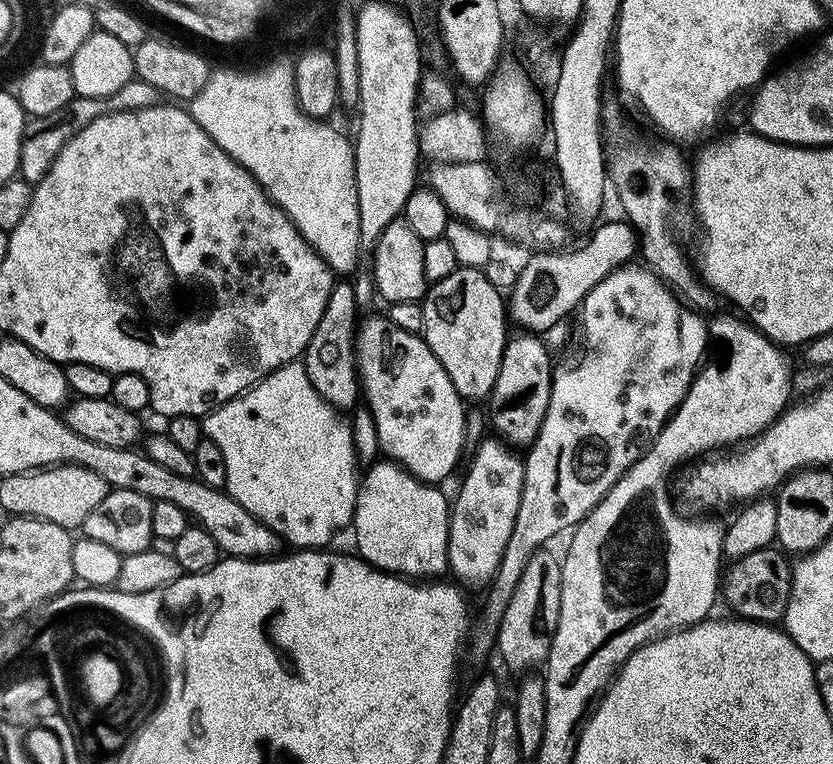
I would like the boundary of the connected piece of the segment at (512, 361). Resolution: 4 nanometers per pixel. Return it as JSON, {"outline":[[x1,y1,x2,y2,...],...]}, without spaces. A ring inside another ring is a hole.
{"outline":[[536,334,513,335,502,354,502,366,498,374,498,382,494,382,490,403,492,403,492,424,496,427,495,432,507,443,517,446,524,444,530,446,536,441,536,435,540,433,542,422,546,418,546,410,550,406,550,390,552,389,552,369,554,359,548,353,548,348,543,344,541,337]]}

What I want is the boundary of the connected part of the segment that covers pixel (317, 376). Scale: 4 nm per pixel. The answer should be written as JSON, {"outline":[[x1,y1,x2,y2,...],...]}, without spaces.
{"outline":[[333,283,332,293,329,294,326,306,322,310,322,322,318,322,314,338,310,338,302,363,314,390,318,390,320,397,337,410,355,409,362,400,362,389,356,370,357,331,358,309,352,284]]}

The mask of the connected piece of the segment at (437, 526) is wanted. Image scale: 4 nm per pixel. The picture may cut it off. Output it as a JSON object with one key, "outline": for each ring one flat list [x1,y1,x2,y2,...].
{"outline":[[384,458,379,462,372,464,367,469,359,481,356,490,356,512,352,515,352,522,350,525,351,531,356,531,356,548,360,559,365,560,368,564,373,564,374,567,382,569,384,572,390,572,405,578,440,578,443,572,449,571,448,566,448,517,450,515,450,500,449,497,444,497,437,485,425,484,417,476,412,476,407,470,400,467,399,464]]}

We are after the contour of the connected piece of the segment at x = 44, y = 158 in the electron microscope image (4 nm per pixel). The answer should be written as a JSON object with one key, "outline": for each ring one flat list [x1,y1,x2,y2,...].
{"outline":[[139,78,129,80,120,90,108,97,77,95,67,109,66,114,61,115,59,118,37,119,25,127,24,141,20,147,19,179,34,186,42,178,46,178,50,166,54,166,54,158,58,158,58,154,62,154,62,146,66,146,68,139,79,128,85,128,96,116,104,116,107,112,122,112,129,108,148,108,151,104,157,103,157,100,158,91,156,88]]}

